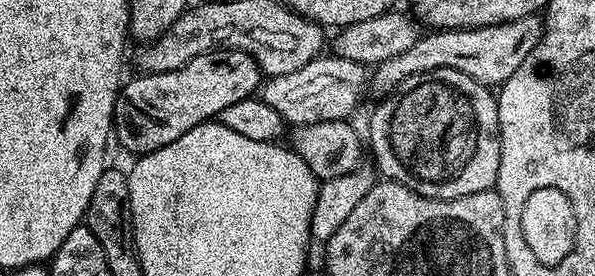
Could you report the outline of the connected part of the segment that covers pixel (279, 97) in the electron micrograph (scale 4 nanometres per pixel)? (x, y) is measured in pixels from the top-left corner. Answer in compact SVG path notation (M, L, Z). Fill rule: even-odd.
M319 56L296 72L267 77L260 98L276 110L291 127L320 124L328 120L346 120L368 90L368 70L358 62L337 56Z

